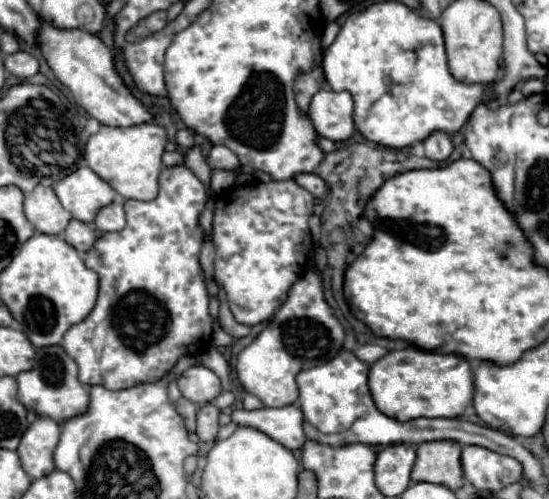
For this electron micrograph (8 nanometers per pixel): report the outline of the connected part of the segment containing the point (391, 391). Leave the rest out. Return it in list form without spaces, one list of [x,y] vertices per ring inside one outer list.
[[[419,348],[393,350],[371,366],[369,390],[385,416],[401,420],[405,410],[405,420],[415,420],[417,416],[457,418],[463,414],[465,402],[473,398],[473,374],[469,362],[455,354],[423,352]]]

